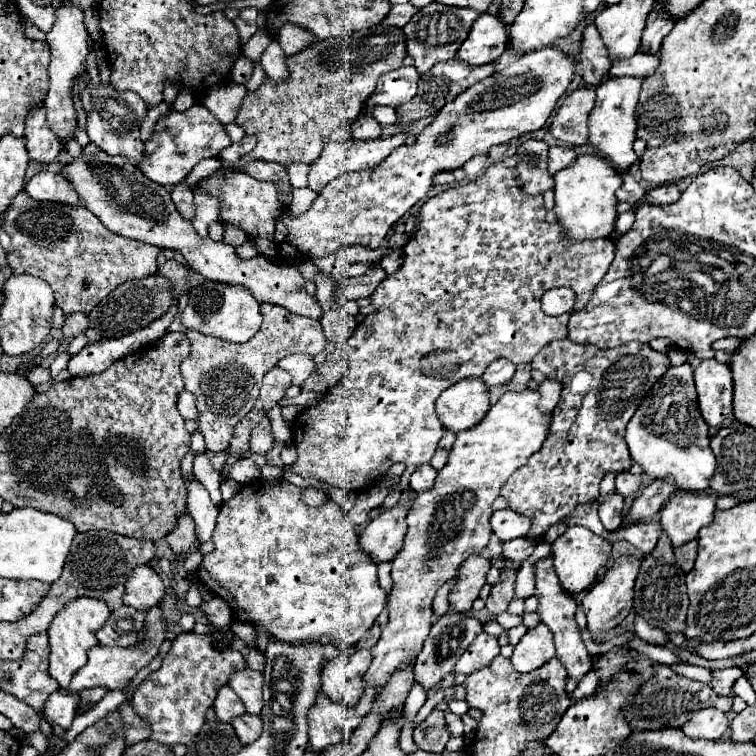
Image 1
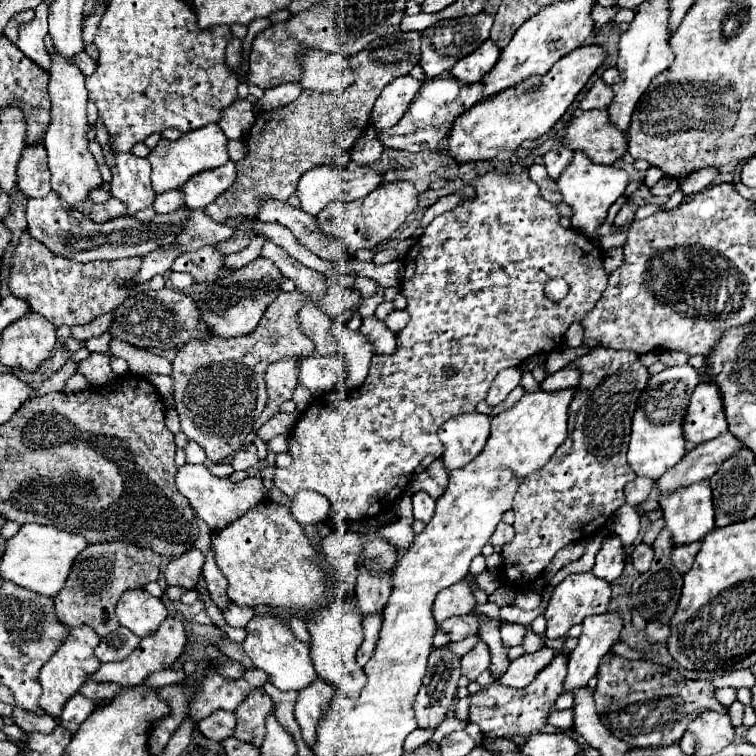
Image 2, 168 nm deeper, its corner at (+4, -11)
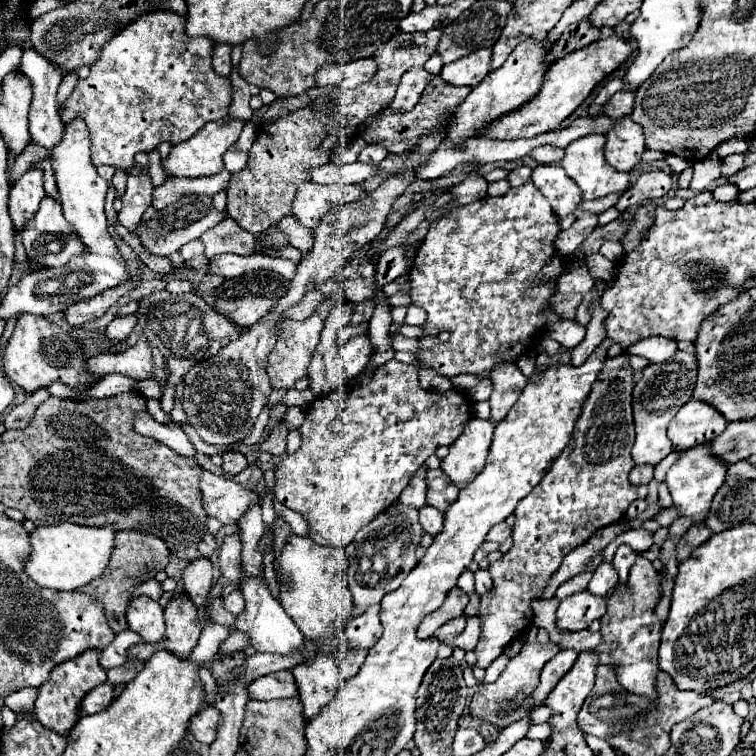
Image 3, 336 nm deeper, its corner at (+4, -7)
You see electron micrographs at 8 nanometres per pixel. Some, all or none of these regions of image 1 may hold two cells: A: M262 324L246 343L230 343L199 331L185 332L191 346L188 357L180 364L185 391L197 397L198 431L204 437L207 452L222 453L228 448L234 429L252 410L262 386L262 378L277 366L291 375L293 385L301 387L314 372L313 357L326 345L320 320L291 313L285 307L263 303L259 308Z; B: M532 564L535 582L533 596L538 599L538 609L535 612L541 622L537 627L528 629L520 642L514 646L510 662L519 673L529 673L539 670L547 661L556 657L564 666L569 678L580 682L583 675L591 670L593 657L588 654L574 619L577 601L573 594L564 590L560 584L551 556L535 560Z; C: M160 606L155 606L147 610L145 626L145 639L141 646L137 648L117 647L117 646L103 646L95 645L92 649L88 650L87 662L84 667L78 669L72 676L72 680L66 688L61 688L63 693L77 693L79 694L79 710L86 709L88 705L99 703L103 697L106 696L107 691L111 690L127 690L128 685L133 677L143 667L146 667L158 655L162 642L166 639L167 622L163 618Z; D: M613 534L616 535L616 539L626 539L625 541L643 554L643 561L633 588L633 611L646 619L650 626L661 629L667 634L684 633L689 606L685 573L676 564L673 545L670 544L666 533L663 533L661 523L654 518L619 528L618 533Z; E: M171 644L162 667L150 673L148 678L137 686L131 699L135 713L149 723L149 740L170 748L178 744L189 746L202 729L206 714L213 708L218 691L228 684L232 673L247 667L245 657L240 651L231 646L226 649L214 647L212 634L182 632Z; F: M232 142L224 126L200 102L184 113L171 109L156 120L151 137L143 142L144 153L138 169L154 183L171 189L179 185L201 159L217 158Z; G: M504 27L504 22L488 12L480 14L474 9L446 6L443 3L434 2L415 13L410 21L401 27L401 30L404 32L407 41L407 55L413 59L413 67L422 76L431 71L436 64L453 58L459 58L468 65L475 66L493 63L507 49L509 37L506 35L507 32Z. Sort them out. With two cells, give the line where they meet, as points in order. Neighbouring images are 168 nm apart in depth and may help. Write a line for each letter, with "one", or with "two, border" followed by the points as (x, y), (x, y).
A: two, border (312, 358), (308, 354), (290, 353), (284, 356), (277, 365)
B: two, border (540, 622), (543, 622), (552, 634), (555, 656)
C: two, border (107, 690), (102, 686), (93, 686), (85, 688), (79, 694)
D: two, border (662, 532), (657, 538), (654, 548), (643, 556)
E: one
F: one
G: two, border (480, 14), (471, 25), (467, 37), (457, 49), (455, 57)

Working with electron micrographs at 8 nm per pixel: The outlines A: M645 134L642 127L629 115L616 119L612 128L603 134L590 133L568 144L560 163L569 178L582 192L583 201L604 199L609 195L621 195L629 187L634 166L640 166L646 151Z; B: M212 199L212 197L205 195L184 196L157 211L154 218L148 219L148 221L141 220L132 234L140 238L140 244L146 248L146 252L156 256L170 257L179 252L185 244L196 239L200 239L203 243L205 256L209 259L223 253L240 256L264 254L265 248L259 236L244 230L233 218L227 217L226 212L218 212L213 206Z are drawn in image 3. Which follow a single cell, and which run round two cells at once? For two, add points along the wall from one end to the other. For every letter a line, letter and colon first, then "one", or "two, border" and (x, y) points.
A: two, border (605, 135), (603, 146), (604, 158), (620, 171), (627, 171), (630, 174)
B: two, border (226, 217), (207, 229), (199, 238)

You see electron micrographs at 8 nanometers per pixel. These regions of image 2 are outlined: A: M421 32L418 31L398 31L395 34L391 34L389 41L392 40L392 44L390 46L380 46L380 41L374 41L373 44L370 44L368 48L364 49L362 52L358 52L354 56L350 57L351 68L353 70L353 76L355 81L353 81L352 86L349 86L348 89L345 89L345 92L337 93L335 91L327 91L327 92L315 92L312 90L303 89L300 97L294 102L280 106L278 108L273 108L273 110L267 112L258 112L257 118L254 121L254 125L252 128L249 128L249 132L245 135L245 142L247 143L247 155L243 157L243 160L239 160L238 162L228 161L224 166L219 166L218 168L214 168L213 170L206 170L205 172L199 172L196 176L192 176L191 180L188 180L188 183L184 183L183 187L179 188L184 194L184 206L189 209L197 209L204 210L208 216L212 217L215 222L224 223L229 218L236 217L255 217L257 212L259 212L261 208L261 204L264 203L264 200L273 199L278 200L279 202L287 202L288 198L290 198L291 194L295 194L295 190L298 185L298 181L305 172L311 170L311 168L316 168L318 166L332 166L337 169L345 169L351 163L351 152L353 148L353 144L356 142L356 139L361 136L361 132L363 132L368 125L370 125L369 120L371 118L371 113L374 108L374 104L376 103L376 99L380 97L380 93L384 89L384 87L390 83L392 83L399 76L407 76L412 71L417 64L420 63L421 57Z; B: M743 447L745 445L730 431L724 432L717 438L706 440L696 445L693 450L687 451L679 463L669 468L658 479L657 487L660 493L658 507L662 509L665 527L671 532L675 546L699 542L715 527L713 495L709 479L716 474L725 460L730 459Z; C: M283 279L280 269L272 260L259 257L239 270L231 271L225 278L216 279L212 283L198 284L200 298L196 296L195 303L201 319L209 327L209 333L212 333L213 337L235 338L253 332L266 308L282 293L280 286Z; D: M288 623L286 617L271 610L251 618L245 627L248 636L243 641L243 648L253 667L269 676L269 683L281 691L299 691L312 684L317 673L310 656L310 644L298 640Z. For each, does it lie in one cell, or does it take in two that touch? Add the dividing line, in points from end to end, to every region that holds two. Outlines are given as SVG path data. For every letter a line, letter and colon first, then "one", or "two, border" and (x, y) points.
A: two, border (235, 162), (235, 179), (233, 184), (203, 209)
B: two, border (708, 479), (698, 480), (687, 486), (680, 486), (660, 494)
C: one
D: one

